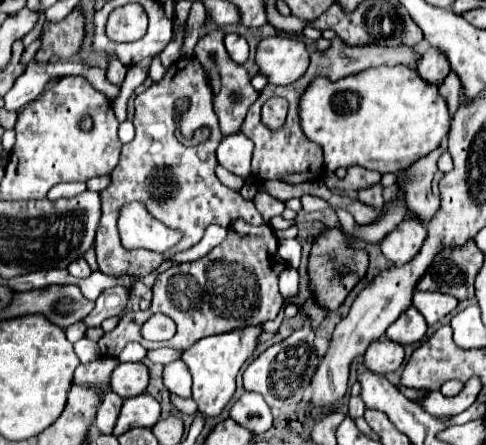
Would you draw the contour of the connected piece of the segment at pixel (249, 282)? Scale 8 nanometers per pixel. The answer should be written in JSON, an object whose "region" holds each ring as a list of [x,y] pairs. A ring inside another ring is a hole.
{"region":[[[261,191],[255,195],[253,201],[259,203],[259,211],[265,217],[265,225],[251,227],[251,225],[245,225],[243,221],[237,221],[237,225],[229,229],[227,239],[219,247],[215,247],[209,255],[191,263],[171,265],[167,271],[159,273],[153,285],[151,307],[139,313],[125,313],[117,329],[101,337],[99,341],[101,355],[117,357],[121,349],[131,341],[141,343],[145,349],[171,347],[177,351],[185,351],[203,337],[225,333],[241,325],[265,323],[267,319],[277,317],[283,305],[283,297],[277,287],[277,277],[285,269],[285,261],[277,257],[277,237],[269,227],[269,219],[281,215],[285,211],[285,203]],[[153,313],[169,315],[177,323],[177,337],[171,337],[165,343],[145,341],[139,335],[139,327]]]}

